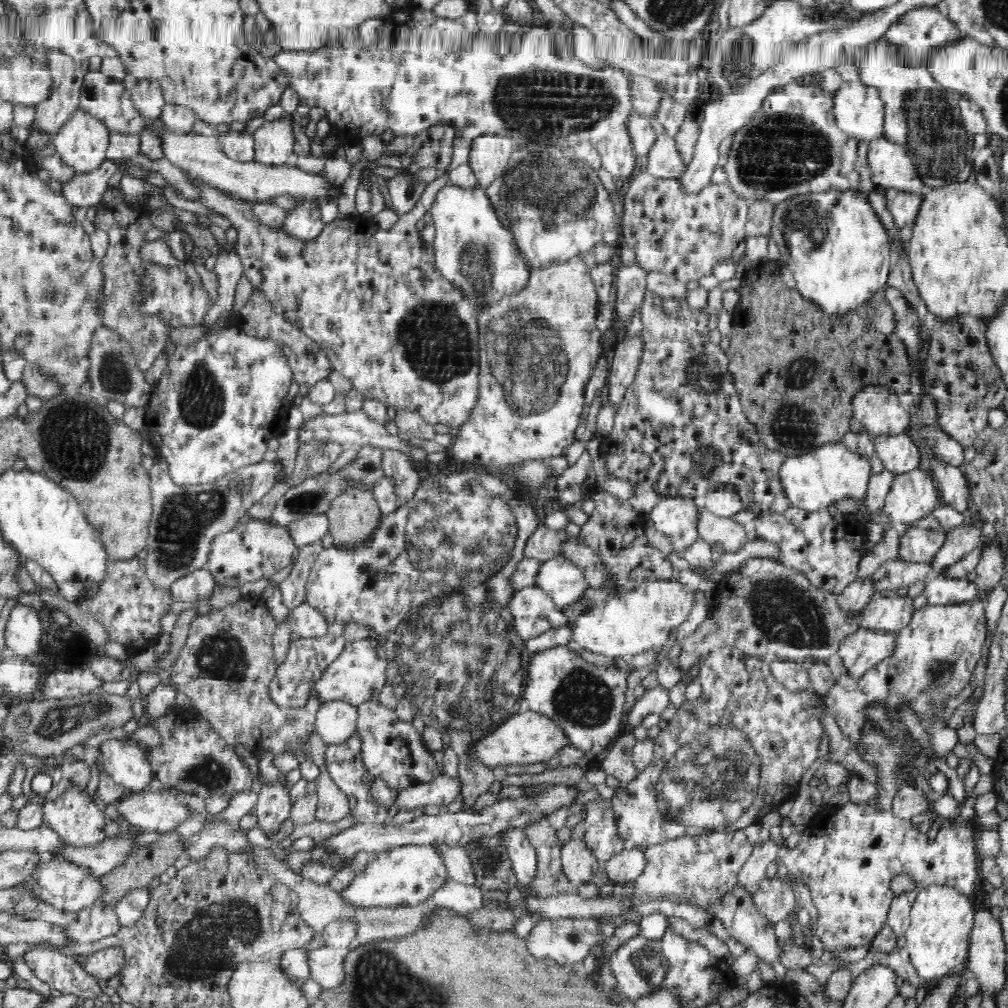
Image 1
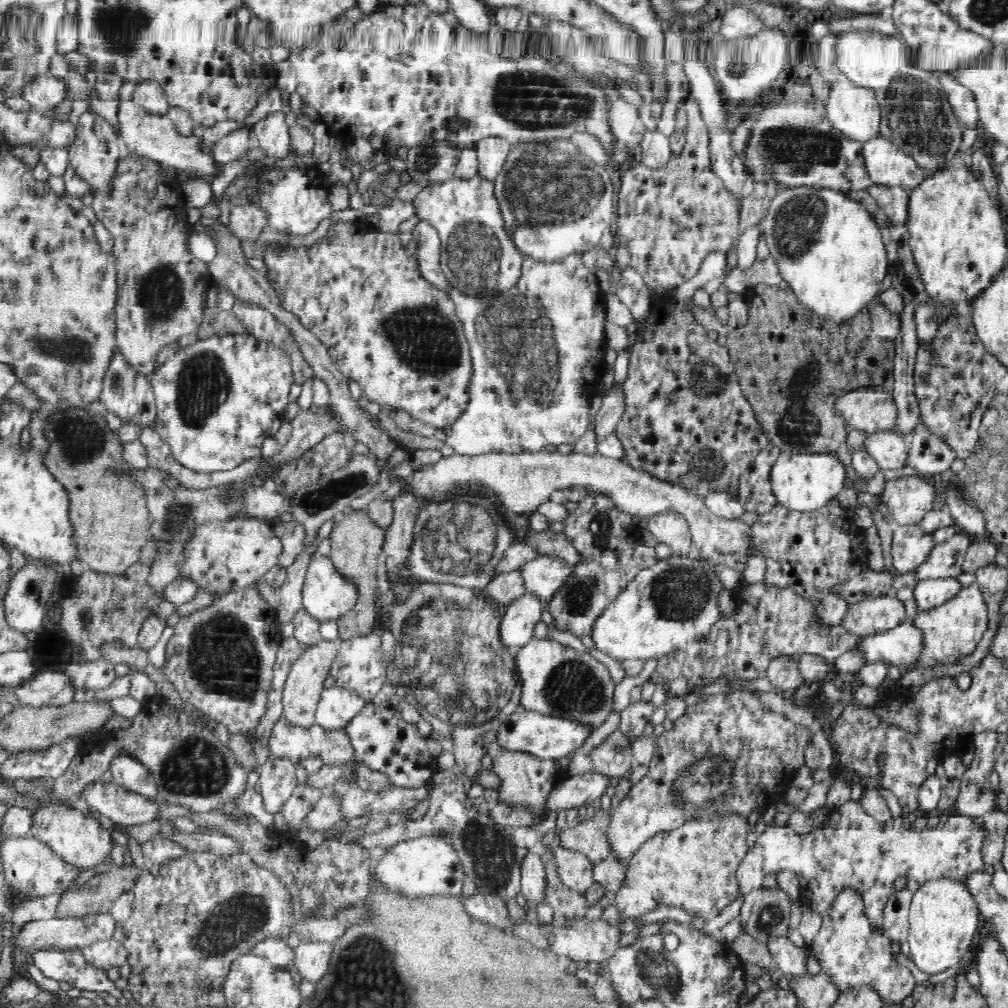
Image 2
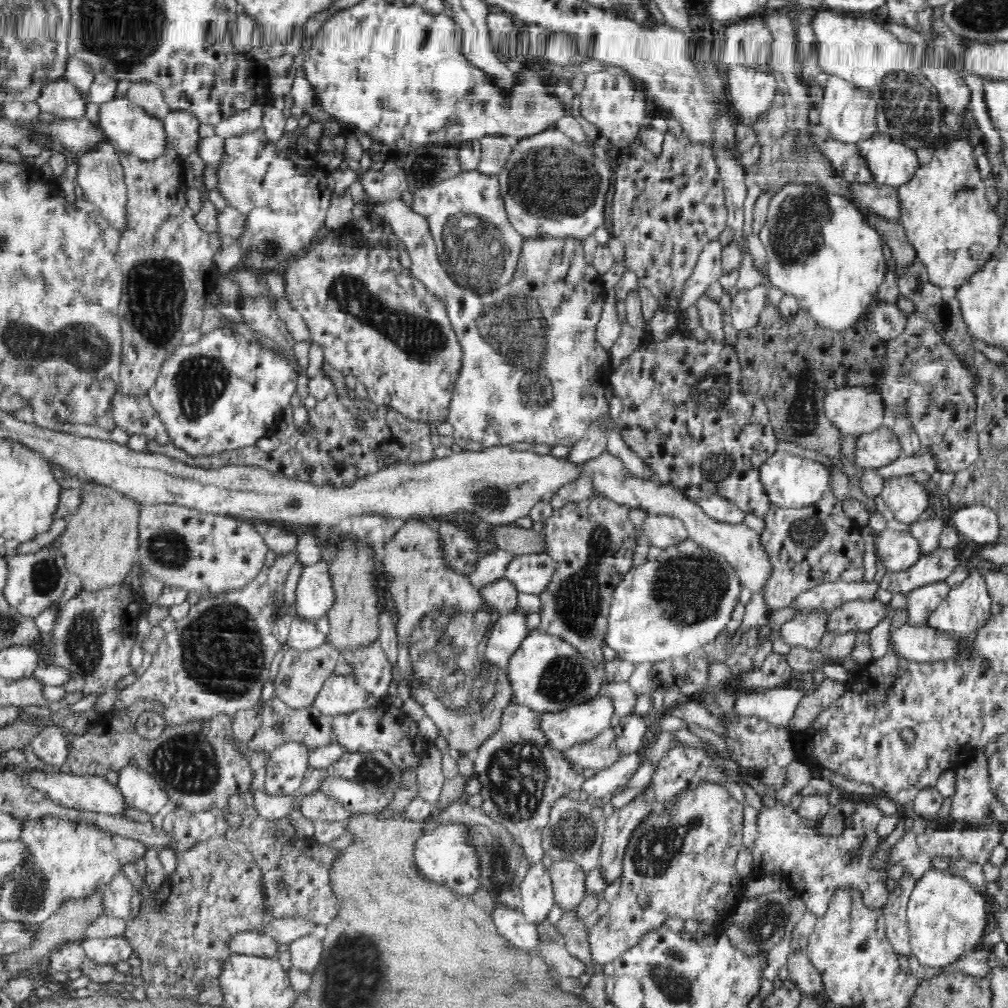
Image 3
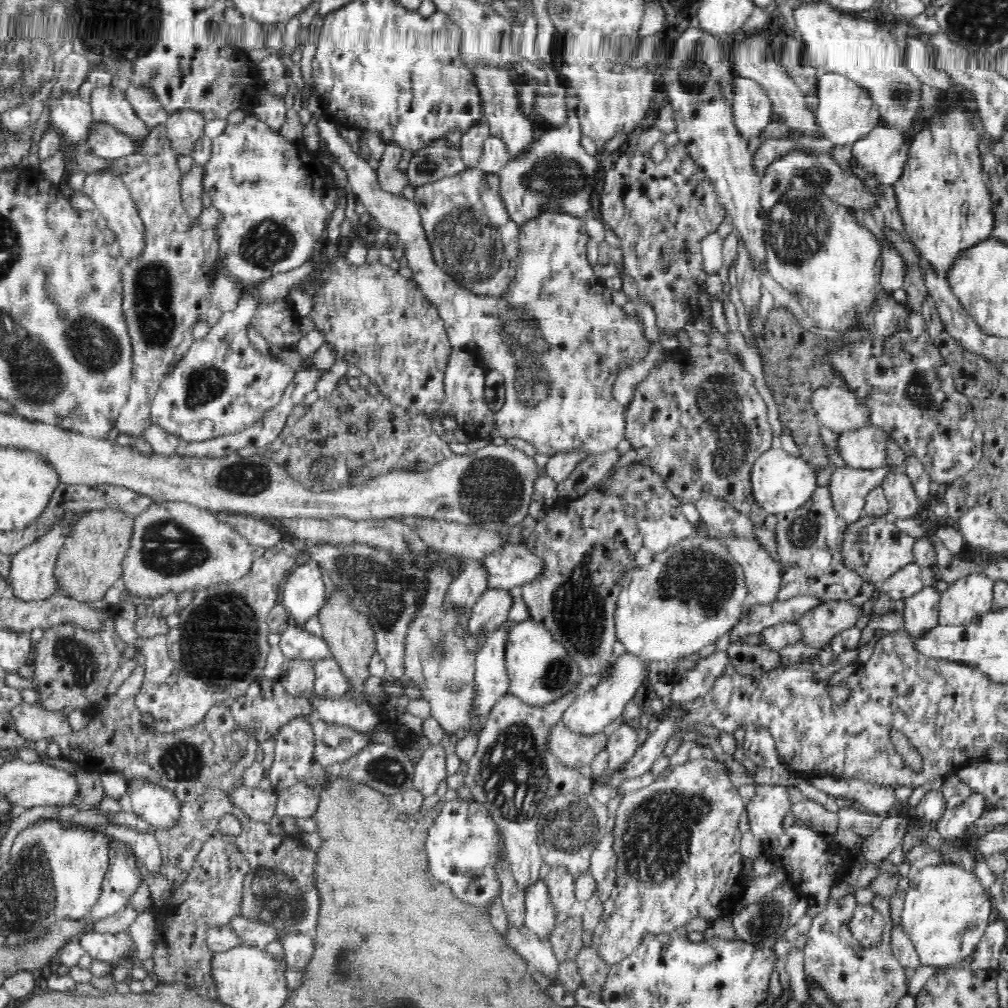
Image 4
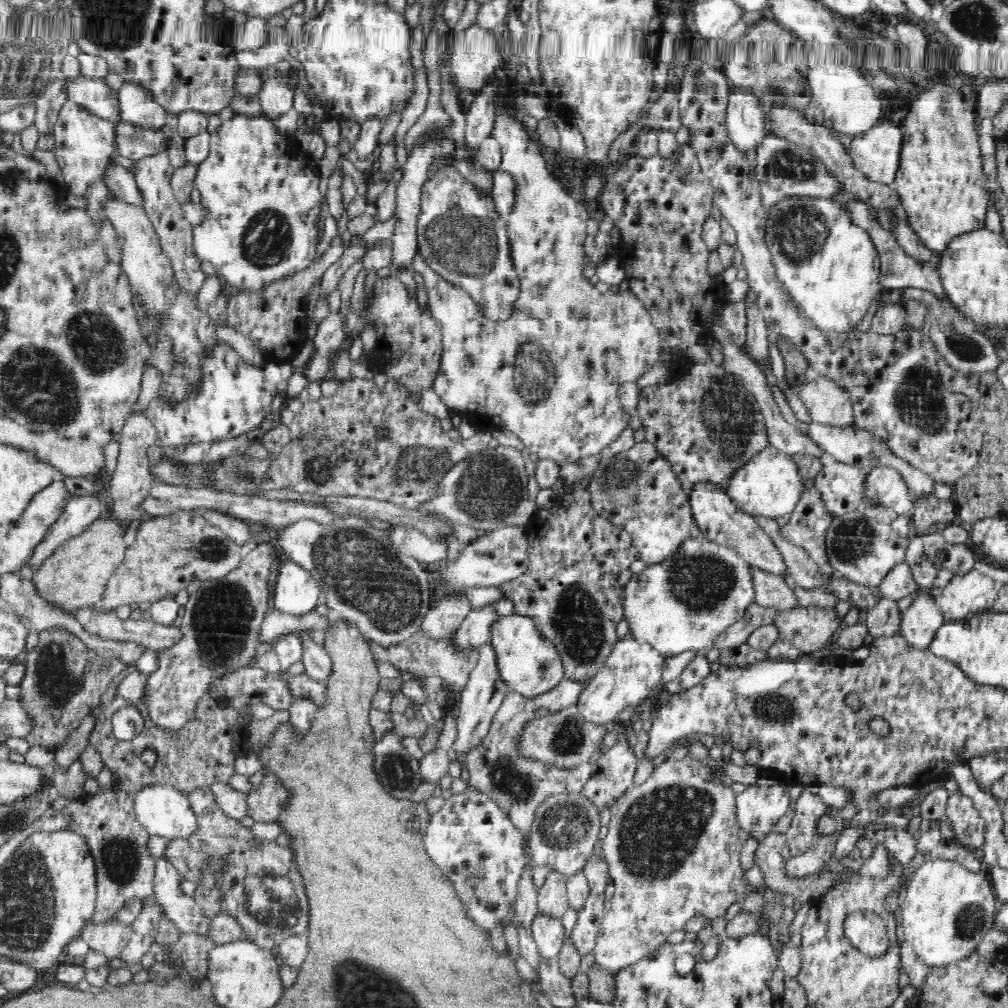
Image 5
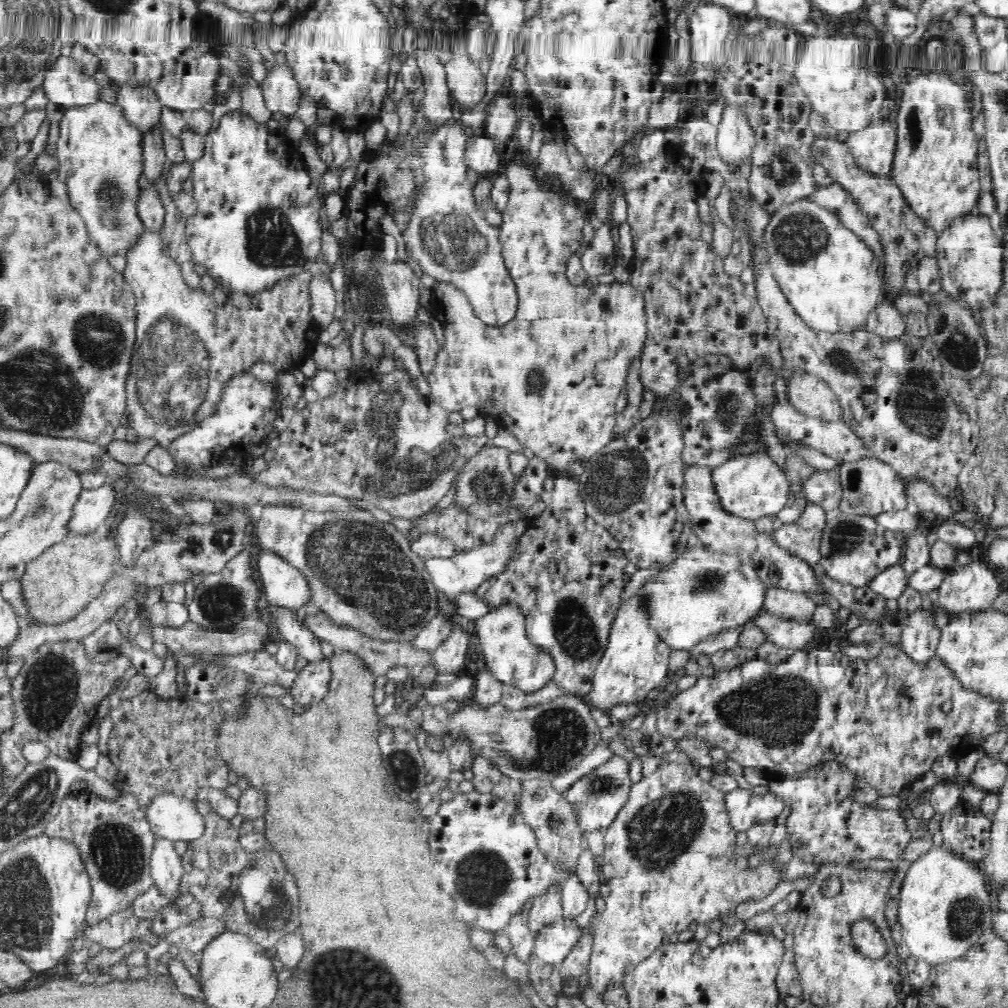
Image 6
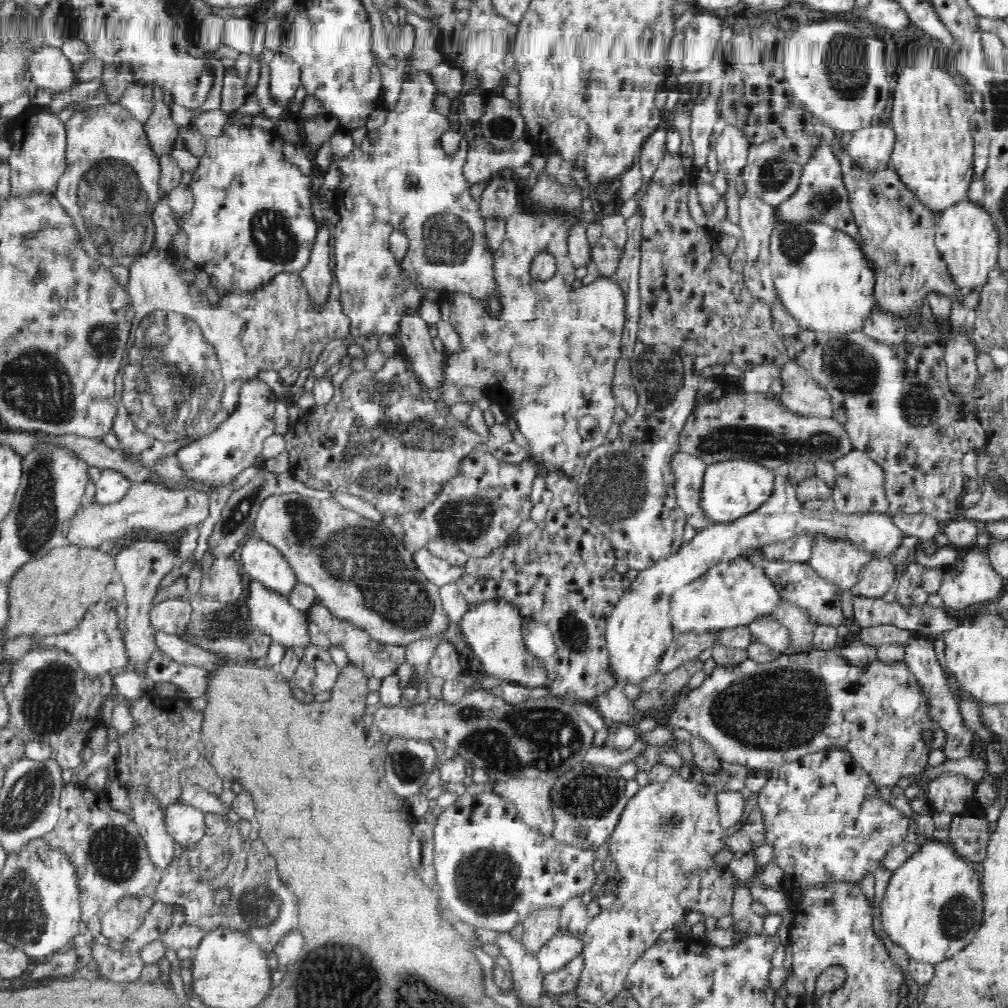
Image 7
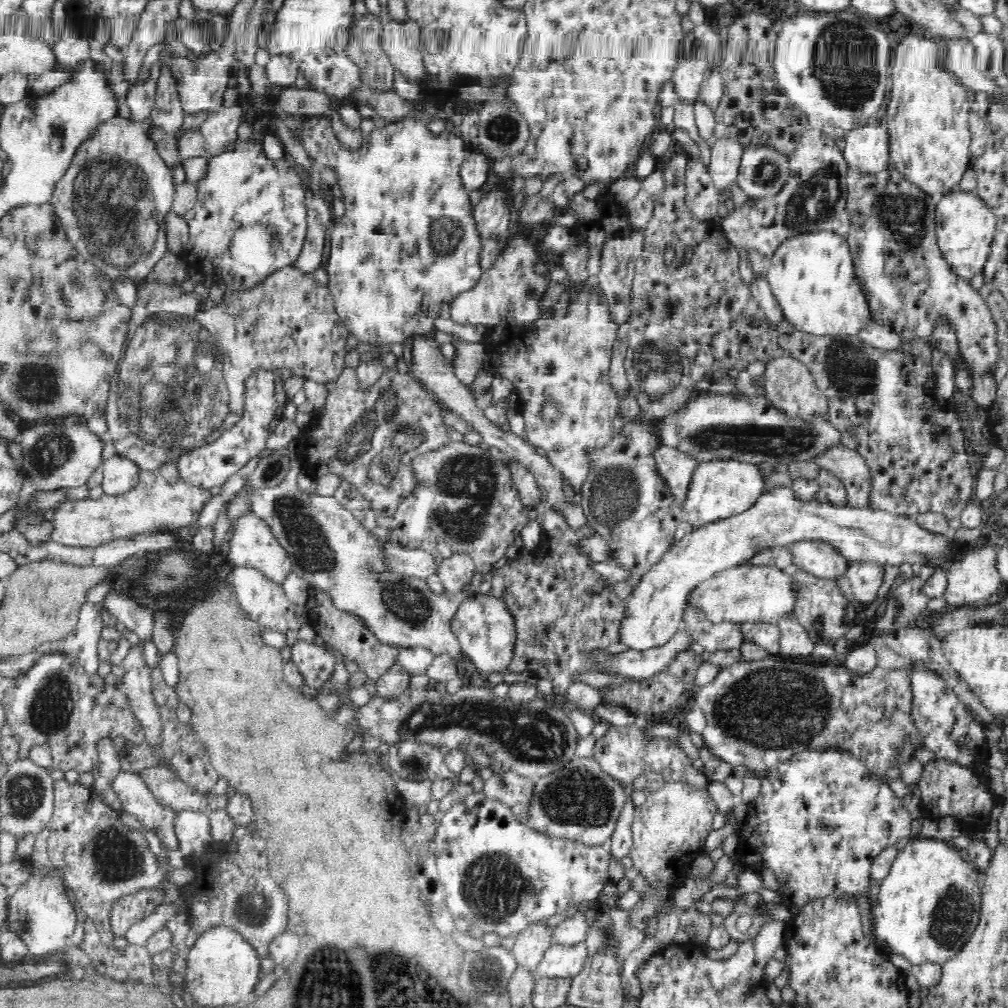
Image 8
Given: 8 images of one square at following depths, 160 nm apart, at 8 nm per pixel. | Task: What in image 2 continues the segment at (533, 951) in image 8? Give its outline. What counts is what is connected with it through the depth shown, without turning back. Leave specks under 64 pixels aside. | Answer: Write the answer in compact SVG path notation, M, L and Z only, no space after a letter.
M558 847L556 852L553 852L552 861L556 867L558 879L565 889L585 897L590 885L594 883L593 864L588 857L581 852L572 852Z

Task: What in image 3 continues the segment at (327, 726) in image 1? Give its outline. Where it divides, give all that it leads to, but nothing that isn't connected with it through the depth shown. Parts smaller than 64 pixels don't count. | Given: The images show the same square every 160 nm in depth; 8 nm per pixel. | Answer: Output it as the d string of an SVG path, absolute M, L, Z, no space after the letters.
M330 673L324 680L318 696L313 700L322 714L334 716L360 709L376 708L383 700L369 694L353 675Z

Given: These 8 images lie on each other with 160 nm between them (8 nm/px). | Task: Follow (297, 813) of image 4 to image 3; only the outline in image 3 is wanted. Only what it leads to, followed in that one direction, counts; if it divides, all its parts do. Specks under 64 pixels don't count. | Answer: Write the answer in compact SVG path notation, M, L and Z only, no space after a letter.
M313 792L305 796L303 800L299 811L310 821L316 819L344 821L348 816L349 811L338 800L327 794L320 795Z

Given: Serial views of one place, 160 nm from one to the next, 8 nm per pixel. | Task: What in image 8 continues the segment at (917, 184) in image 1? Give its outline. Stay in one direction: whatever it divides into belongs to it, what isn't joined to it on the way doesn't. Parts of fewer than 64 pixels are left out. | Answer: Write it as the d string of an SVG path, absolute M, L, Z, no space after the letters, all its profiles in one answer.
M882 126L854 128L846 134L844 158L850 171L875 175L890 166L889 132Z

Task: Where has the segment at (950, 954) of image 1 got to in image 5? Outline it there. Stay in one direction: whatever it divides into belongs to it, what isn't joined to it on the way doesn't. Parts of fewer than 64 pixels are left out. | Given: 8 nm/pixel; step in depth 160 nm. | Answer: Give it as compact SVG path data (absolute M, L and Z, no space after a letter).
M935 852L908 881L906 900L902 904L904 941L929 967L965 960L976 950L986 931L996 924L998 907L985 870L972 872Z

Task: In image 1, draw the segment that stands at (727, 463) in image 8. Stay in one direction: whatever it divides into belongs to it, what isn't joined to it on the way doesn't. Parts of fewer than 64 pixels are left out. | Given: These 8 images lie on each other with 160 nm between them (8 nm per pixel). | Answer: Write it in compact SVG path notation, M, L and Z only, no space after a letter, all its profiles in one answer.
M840 442L824 445L812 454L785 458L777 476L792 507L816 512L845 498L864 503L871 474L870 461L848 452Z

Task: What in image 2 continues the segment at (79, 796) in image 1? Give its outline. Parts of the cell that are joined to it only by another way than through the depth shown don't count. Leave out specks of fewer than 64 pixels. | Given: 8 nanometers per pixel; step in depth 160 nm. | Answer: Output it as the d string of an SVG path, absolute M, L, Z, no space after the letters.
M60 802L42 807L32 815L30 836L50 847L64 863L77 868L80 872L104 866L112 858L114 835L100 825L99 817L78 807L68 807Z

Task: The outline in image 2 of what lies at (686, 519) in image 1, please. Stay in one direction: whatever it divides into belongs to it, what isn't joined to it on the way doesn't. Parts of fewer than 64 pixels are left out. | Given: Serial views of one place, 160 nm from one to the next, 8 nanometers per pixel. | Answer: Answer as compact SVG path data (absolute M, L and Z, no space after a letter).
M662 514L659 518L650 519L647 530L658 543L670 547L678 555L691 554L691 534L687 522L673 514Z

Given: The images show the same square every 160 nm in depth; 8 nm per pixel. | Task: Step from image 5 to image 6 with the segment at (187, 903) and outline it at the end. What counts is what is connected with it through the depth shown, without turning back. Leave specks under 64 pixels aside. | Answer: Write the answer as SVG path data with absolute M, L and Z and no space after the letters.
M156 836L149 863L154 886L167 897L172 897L172 904L175 905L180 899L177 890L183 875L183 864L174 849L174 841Z

